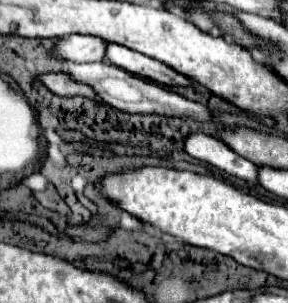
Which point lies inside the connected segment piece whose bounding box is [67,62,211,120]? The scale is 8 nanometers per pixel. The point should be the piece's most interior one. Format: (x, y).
(116, 86)

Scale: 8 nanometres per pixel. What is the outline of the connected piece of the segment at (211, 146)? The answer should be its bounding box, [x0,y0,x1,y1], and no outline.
[183,132,257,182]

